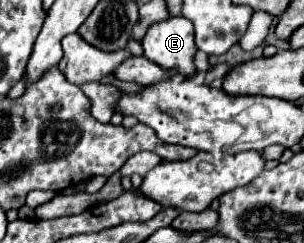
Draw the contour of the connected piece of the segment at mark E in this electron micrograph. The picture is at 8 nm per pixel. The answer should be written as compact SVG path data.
M171 16L151 24L143 38L143 50L149 60L163 68L177 68L183 78L193 76L193 56L197 52L193 22L185 16Z

